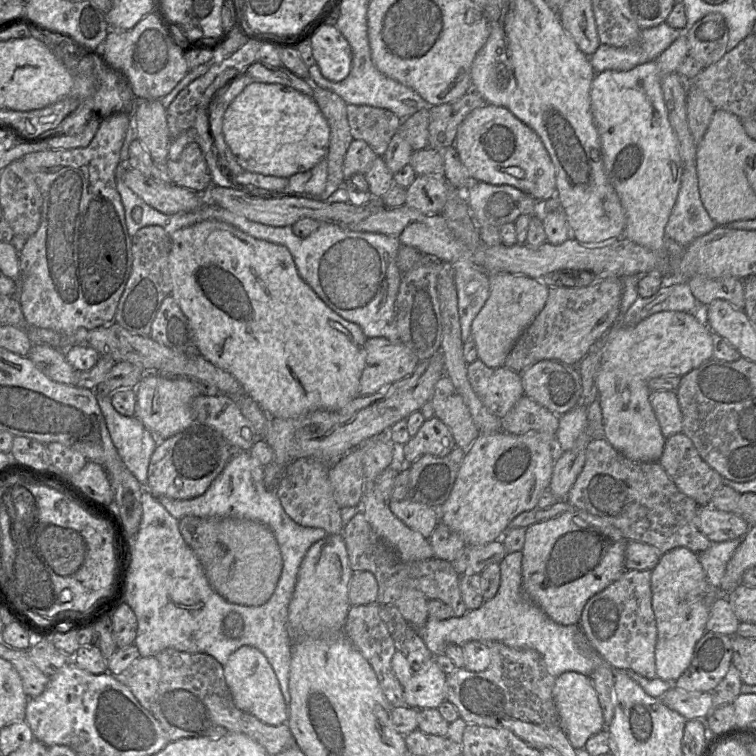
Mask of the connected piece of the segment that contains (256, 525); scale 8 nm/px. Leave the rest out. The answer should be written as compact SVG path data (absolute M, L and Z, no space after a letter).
M185 516L178 521L186 544L201 563L213 590L228 602L264 605L274 593L283 562L272 530L264 523L235 517L199 518Z

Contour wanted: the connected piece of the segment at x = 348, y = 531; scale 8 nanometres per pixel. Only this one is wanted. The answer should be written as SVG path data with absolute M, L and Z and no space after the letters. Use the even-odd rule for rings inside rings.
M362 512L357 513L345 526L342 532L348 554L349 565L353 572L369 571L378 584L377 603L379 605L395 605L407 589L422 591L428 599L439 599L448 604L454 616L464 615L468 609L462 600L459 587L460 576L450 562L432 557L411 563L400 560L372 529Z

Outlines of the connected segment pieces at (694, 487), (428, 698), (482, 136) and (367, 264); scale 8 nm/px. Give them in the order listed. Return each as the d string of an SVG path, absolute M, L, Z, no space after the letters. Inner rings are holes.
M683 432L666 439L662 456L658 462L677 488L692 498L699 507L710 506L714 492L723 485L723 477L702 459L693 441Z
M435 657L430 659L403 687L404 705L415 709L437 708L446 700L446 676Z
M484 104L471 111L458 127L454 147L471 181L510 185L539 203L556 195L555 167L541 139L504 107Z
M128 160L116 169L116 188L125 210L125 223L130 237L141 228L161 226L168 235L177 230L192 226L205 220L226 222L244 233L267 242L285 246L291 253L301 278L313 289L319 298L334 312L347 321L357 324L367 338L386 338L399 341L395 315L395 302L402 280L396 260L402 245L396 237L362 231L352 231L343 225L320 222L318 229L306 238L296 236L290 226L268 226L248 220L214 203L205 203L194 212L163 214L146 204L124 183L126 170L133 169ZM135 207L142 209L139 222L132 218Z

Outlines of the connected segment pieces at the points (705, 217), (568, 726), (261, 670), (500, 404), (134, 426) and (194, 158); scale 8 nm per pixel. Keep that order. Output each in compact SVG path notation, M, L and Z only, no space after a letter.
M696 164L684 165L680 190L665 226L665 235L686 247L716 226L700 199Z
M575 671L563 672L556 677L553 699L561 726L575 749L585 748L587 740L592 735L605 729L603 712L597 692L589 676Z
M242 646L230 655L223 668L227 686L237 708L268 725L278 726L287 722L288 706L275 672L262 652L251 646Z
M477 359L468 364L467 379L483 405L500 419L524 396L521 375L506 367L490 368Z
M97 396L111 440L129 471L141 486L148 482L148 466L159 440L134 415L119 414L110 396Z
M195 141L185 146L178 160L166 162L172 183L197 192L204 192L211 184L211 176L204 154Z

